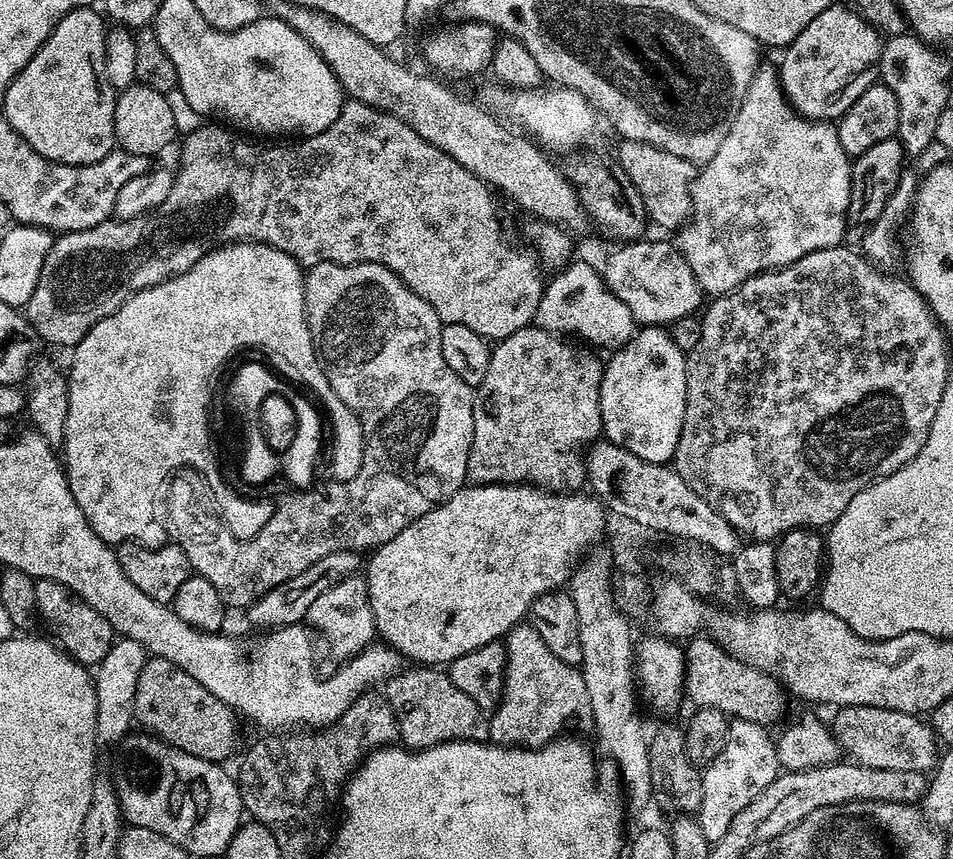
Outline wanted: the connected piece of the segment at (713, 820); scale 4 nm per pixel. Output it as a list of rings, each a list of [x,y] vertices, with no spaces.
[[[733,719],[728,725],[722,750],[703,769],[698,823],[708,842],[719,841],[731,827],[734,816],[749,806],[781,774],[782,765],[777,756],[778,744],[768,737],[767,730],[763,724]]]

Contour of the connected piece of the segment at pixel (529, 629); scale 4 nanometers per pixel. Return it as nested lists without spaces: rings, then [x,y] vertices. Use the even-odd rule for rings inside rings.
[[[528,623],[514,625],[506,637],[503,687],[488,728],[491,743],[501,746],[527,745],[531,732],[558,731],[586,700],[583,675],[556,658],[543,641],[539,627]]]

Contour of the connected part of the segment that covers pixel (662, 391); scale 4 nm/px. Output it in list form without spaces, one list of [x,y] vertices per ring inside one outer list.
[[[645,327],[609,355],[600,387],[600,418],[608,440],[646,462],[667,465],[675,457],[686,414],[688,360],[674,341],[663,344],[660,332],[659,327]]]

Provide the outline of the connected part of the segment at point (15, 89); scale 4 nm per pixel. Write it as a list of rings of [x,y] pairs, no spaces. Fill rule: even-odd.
[[[95,7],[75,8],[70,10],[59,22],[56,28],[48,35],[46,42],[36,52],[34,58],[30,58],[27,67],[17,76],[13,84],[8,87],[6,94],[2,97],[2,114],[10,122],[18,134],[22,134],[28,142],[30,142],[33,150],[38,154],[42,154],[46,159],[53,160],[59,164],[93,164],[102,158],[106,158],[106,154],[110,154],[117,147],[116,135],[114,134],[114,110],[116,109],[116,98],[118,89],[110,79],[109,73],[104,70],[104,37],[106,35],[106,27],[104,28],[105,17],[95,12]]]

